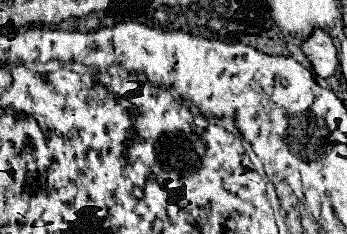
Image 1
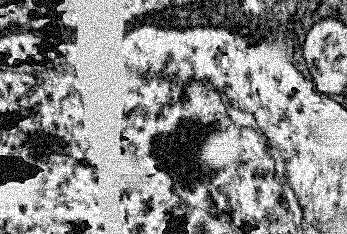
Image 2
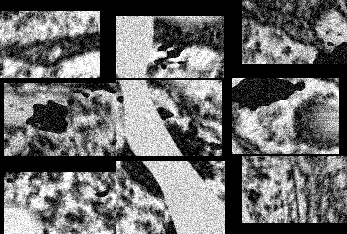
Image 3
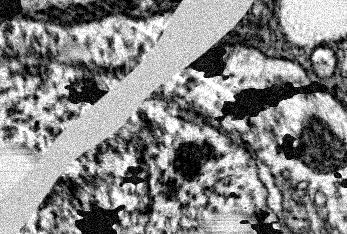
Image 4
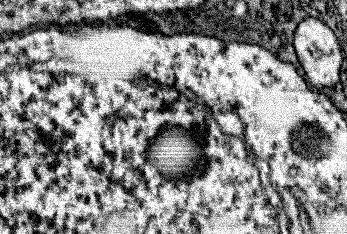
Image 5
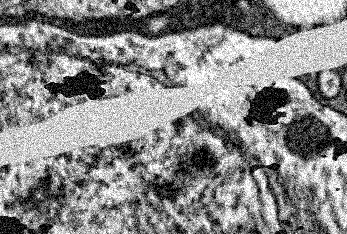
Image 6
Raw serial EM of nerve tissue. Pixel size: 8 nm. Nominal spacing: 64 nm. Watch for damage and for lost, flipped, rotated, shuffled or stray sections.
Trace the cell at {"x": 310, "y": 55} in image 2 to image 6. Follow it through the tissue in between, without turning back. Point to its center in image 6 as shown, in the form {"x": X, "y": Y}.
{"x": 330, "y": 85}

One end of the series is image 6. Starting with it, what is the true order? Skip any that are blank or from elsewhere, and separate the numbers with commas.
6, 4, 1, 3, 5, 2

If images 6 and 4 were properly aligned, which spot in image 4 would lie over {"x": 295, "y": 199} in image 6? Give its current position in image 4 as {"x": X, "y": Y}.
{"x": 302, "y": 195}

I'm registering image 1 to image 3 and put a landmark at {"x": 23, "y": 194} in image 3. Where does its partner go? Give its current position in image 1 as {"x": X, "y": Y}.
{"x": 47, "y": 172}

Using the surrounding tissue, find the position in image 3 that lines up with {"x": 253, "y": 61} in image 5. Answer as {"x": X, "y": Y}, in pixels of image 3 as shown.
{"x": 277, "y": 42}

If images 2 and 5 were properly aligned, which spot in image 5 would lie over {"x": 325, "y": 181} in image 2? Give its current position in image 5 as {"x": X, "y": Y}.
{"x": 309, "y": 184}

